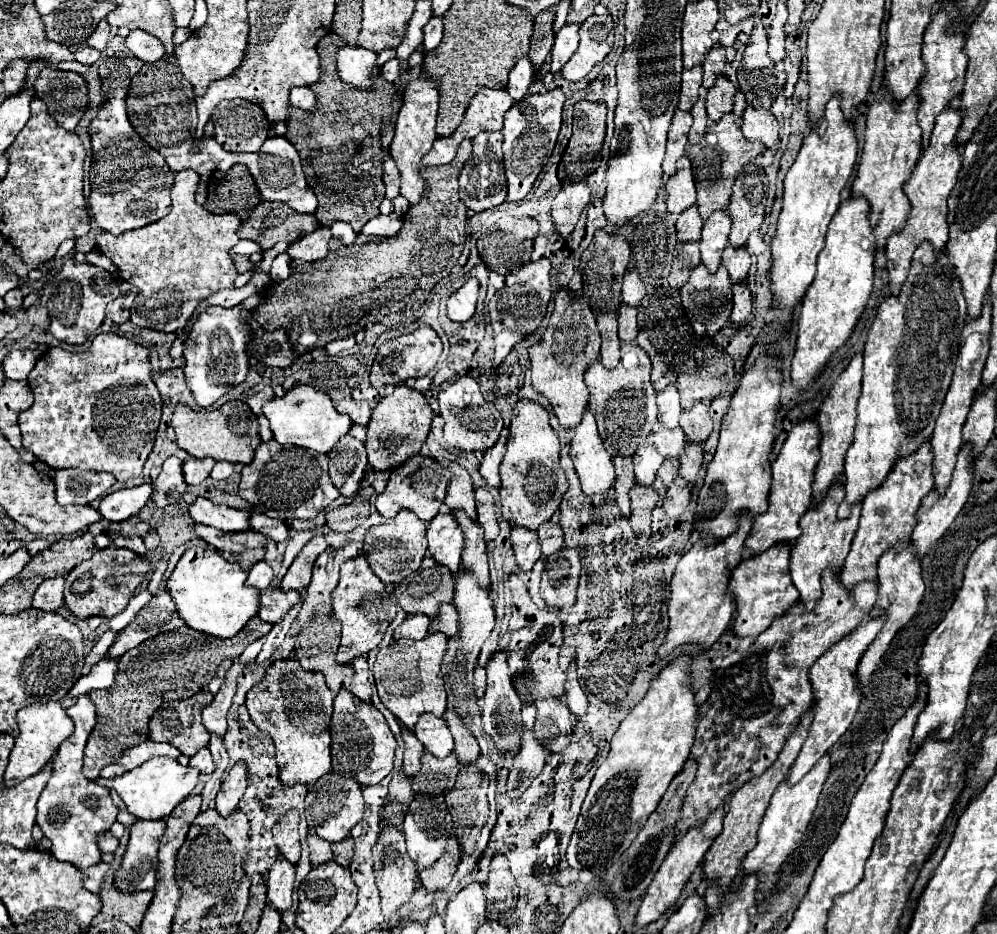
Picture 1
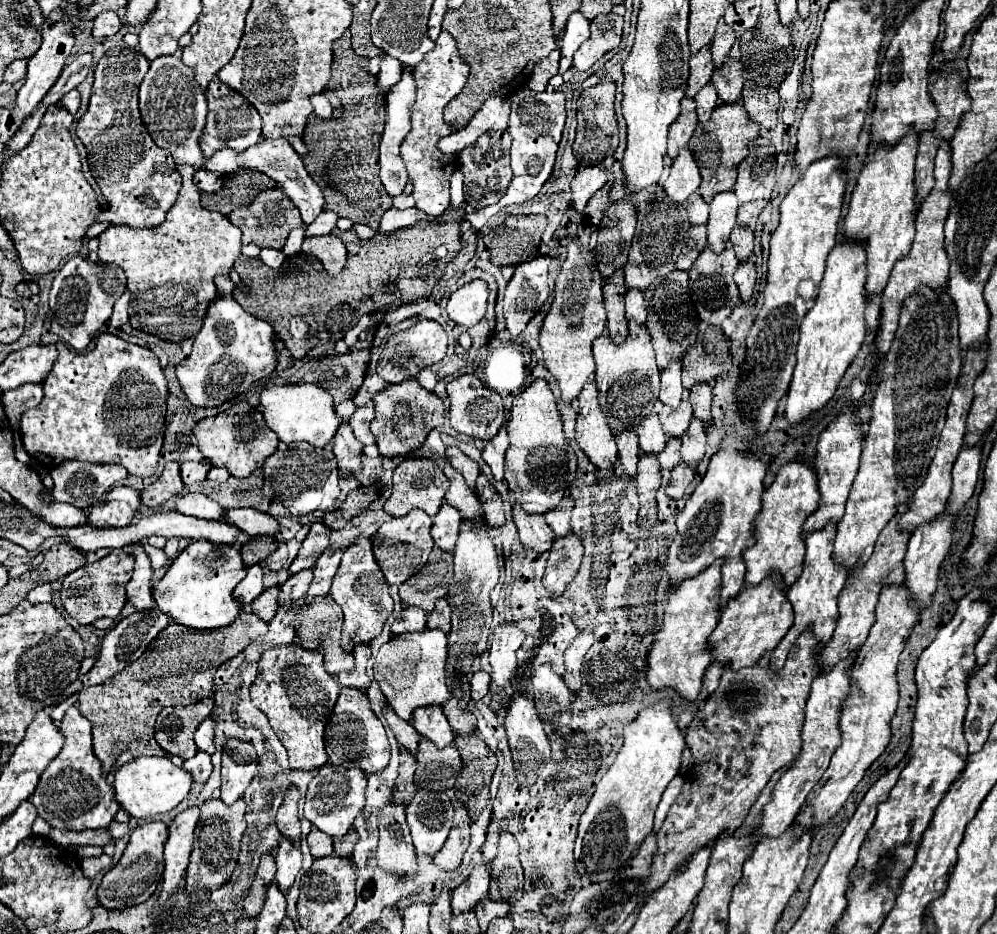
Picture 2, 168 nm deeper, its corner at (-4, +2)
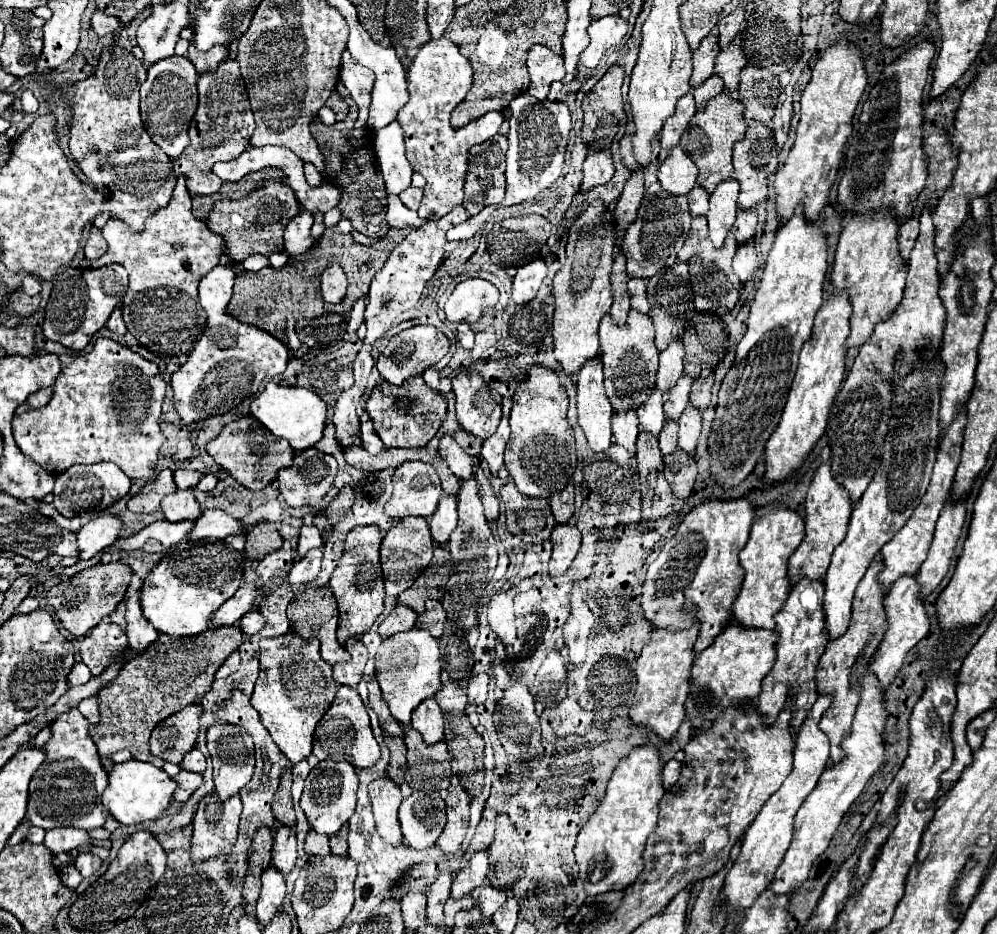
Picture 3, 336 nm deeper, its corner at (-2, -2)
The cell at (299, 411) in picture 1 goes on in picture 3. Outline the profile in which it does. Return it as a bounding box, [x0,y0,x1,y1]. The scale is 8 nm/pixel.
[251,382,327,450]

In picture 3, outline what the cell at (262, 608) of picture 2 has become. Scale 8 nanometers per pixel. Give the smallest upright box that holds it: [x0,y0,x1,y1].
[239,610,267,634]

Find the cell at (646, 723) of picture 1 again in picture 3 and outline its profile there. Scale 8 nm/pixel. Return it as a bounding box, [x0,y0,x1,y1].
[575,744,665,894]

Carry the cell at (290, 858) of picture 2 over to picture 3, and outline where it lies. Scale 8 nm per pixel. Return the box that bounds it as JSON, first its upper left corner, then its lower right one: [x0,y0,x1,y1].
[273,826,297,874]

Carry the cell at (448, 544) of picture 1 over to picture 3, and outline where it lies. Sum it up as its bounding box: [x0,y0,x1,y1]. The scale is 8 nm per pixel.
[429,494,457,546]

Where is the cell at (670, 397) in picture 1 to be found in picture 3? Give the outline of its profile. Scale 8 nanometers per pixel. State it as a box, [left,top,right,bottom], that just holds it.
[657,342,683,392]

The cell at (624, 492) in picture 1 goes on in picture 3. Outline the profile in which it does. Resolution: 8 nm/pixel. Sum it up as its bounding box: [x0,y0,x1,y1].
[613,412,639,456]

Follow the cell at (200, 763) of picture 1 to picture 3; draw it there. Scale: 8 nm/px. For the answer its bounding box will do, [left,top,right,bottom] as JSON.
[175,770,203,802]

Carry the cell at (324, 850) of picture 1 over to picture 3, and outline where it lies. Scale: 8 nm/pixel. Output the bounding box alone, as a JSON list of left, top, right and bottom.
[305,830,329,856]

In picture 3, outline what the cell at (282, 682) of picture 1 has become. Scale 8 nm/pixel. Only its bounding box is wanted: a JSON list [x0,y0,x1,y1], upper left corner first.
[251,632,337,764]

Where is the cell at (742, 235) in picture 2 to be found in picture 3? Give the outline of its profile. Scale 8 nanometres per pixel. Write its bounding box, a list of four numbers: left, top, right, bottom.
[733,210,757,246]

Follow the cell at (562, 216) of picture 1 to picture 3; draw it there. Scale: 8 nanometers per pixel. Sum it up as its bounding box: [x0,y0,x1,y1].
[581,150,615,192]

